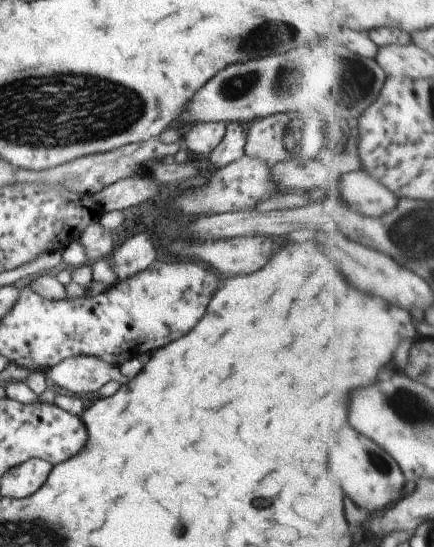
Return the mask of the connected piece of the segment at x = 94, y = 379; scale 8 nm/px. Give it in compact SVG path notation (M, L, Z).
M78 354L47 370L46 380L55 391L82 395L98 391L109 381L124 385L130 379L120 375L119 366L108 364L96 356Z

